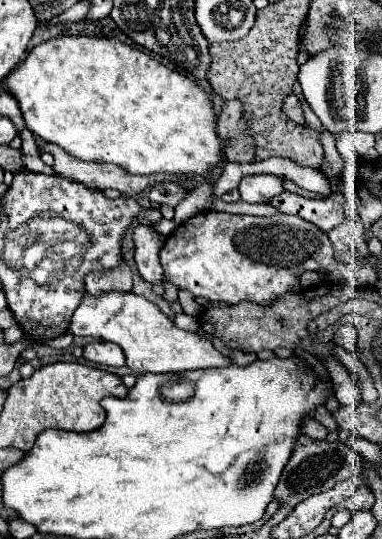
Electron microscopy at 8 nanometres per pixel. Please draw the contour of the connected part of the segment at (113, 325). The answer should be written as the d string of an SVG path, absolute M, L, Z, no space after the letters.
M85 292L81 304L73 312L69 332L73 336L91 336L119 344L125 352L127 366L137 374L183 372L231 364L231 360L219 354L209 340L177 328L153 302L133 292L107 292L99 296Z

